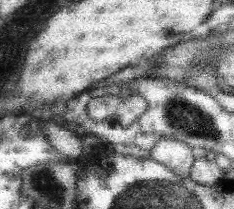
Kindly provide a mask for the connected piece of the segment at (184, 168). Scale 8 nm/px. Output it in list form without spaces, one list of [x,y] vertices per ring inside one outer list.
[[[160,138],[150,148],[149,153],[150,159],[167,166],[175,176],[189,177],[195,158],[188,144],[172,140],[172,138]]]

